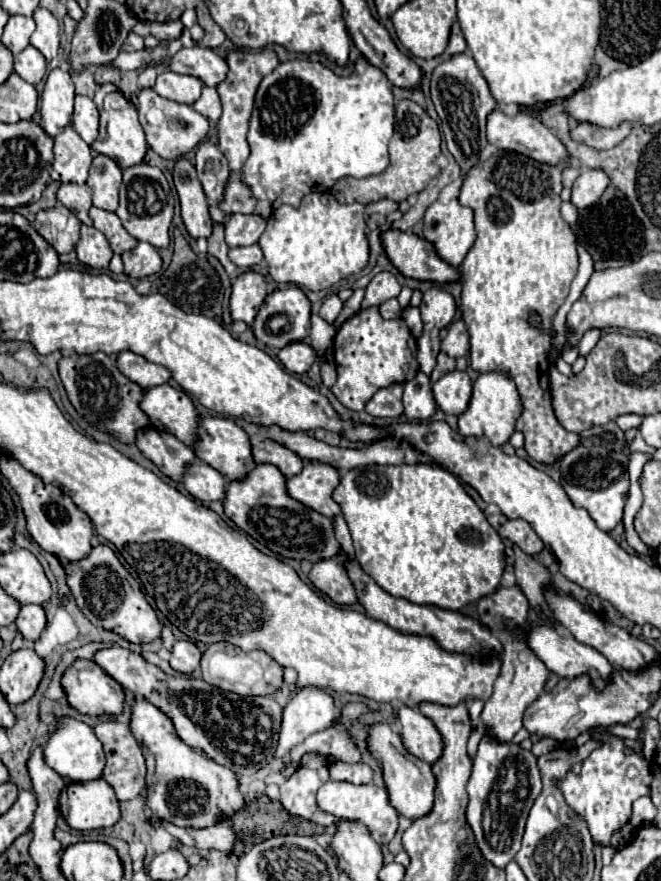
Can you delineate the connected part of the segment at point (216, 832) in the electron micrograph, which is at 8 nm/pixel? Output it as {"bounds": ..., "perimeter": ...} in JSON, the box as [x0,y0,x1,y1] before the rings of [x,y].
{"bounds":[161,822,237,852],"perimeter":[[[161,822],[177,840],[181,840],[185,846],[193,846],[197,850],[225,850],[225,852],[233,852],[235,844],[237,844],[237,834],[233,830],[231,822],[217,822],[217,826],[205,828],[205,830],[189,830],[189,828],[179,828],[173,826],[169,822]]]}

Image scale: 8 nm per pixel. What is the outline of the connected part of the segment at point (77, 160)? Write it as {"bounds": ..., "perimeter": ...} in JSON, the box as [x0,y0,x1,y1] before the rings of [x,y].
{"bounds":[51,126,91,184],"perimeter":[[[67,126],[61,134],[55,136],[55,162],[51,168],[51,178],[67,184],[85,184],[87,172],[91,166],[91,148],[83,142],[83,138],[73,130],[73,126]]]}

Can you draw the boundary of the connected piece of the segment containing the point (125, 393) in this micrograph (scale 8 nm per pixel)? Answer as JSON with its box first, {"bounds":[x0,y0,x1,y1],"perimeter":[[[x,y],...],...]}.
{"bounds":[59,352,149,444],"perimeter":[[[95,352],[95,354],[65,356],[59,362],[59,374],[73,408],[93,428],[111,434],[123,444],[135,444],[139,430],[149,428],[149,418],[139,408],[143,388],[131,382],[125,374],[121,374],[115,366],[115,360],[109,358],[107,354]]]}

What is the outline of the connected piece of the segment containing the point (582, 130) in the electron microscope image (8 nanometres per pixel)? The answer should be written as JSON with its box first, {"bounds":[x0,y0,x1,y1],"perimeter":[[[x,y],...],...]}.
{"bounds":[571,122,631,150],"perimeter":[[[579,122],[573,130],[571,130],[571,138],[577,142],[583,142],[591,148],[597,150],[607,150],[617,146],[629,132],[631,132],[631,122],[621,122],[615,128],[601,128],[589,122]]]}

